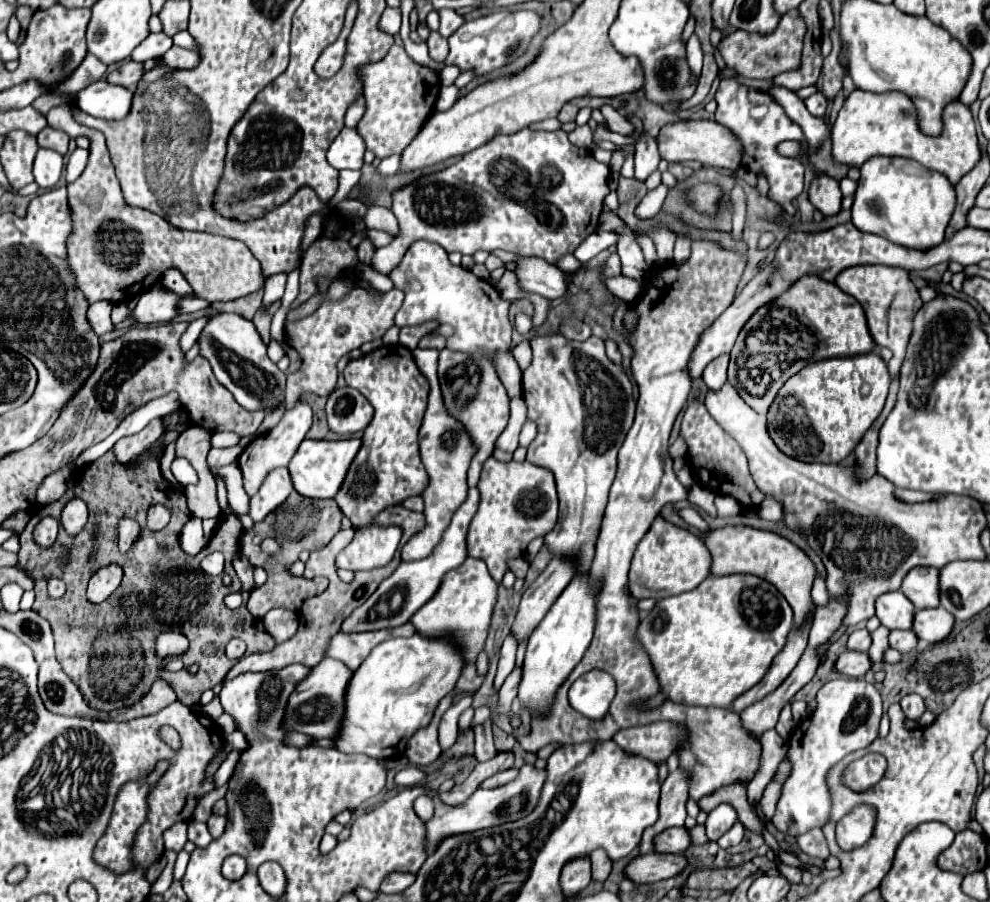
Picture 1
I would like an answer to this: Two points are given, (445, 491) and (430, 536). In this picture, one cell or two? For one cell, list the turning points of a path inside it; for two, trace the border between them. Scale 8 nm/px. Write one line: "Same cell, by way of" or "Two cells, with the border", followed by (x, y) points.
Same cell, by way of (434, 514)

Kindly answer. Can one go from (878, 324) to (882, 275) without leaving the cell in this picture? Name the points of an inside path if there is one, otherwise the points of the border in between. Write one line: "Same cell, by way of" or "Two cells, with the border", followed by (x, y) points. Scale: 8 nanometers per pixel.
Same cell, by way of (872, 323)

